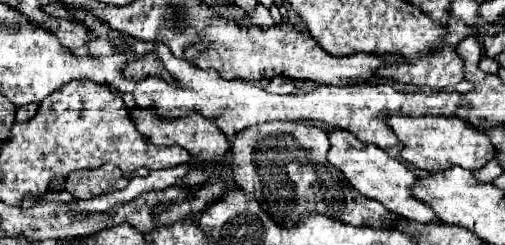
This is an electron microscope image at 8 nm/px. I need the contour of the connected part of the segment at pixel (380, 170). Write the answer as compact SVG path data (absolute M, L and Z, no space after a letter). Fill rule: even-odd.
M331 130L331 132L327 132L327 136L329 136L329 142L331 142L331 148L329 148L329 154L327 154L329 164L339 168L355 190L359 190L363 196L367 196L371 200L381 202L389 212L393 212L393 214L397 214L401 218L415 220L415 222L421 222L421 224L437 220L435 212L431 212L431 208L427 204L415 200L409 194L411 184L417 180L417 176L407 164L387 156L387 152L383 152L375 144L361 142L351 132Z

